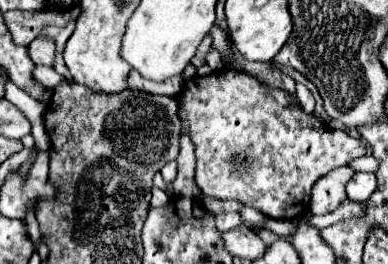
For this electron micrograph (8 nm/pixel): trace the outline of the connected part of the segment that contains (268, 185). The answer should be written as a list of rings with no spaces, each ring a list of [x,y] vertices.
[[[224,68],[208,76],[186,80],[182,92],[174,98],[180,98],[178,116],[182,128],[196,146],[196,184],[202,194],[220,200],[238,200],[268,214],[268,218],[296,218],[304,214],[310,206],[310,190],[318,178],[366,154],[362,140],[352,138],[344,130],[328,130],[316,116],[292,104],[294,96],[290,92],[260,84],[242,70]]]

